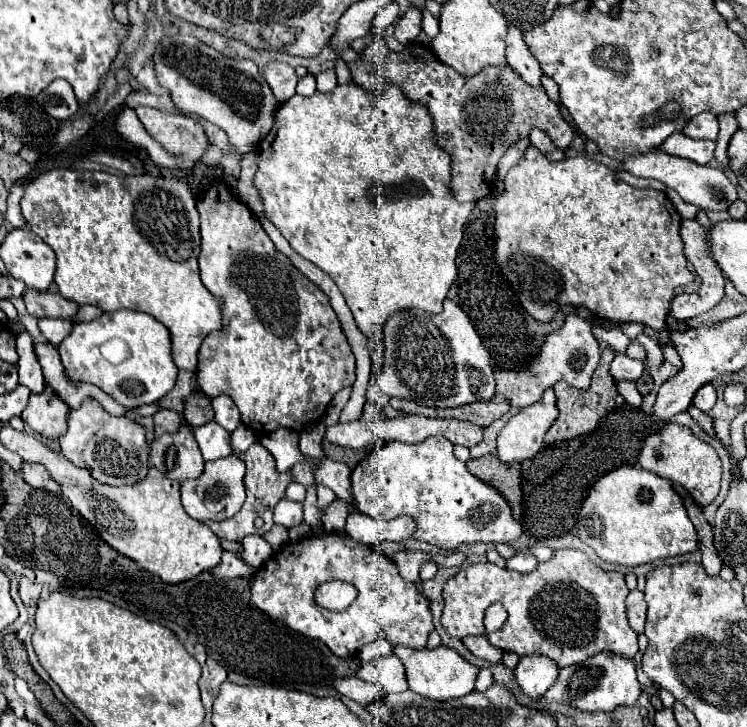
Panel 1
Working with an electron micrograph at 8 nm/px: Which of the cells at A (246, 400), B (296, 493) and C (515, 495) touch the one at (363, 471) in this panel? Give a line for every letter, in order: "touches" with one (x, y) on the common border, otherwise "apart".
A: apart
B: apart
C: touches (495, 489)

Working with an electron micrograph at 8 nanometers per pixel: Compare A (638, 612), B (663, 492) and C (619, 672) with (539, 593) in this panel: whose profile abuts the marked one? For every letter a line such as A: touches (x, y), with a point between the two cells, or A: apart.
A: touches (627, 616)
B: touches (589, 558)
C: touches (598, 653)

